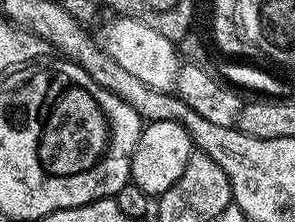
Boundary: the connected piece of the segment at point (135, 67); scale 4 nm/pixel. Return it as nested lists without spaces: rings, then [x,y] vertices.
[[[113,17],[110,23],[101,27],[101,32],[96,32],[95,39],[102,50],[106,51],[122,69],[127,69],[131,77],[139,77],[143,85],[151,85],[151,89],[160,91],[173,91],[177,85],[177,78],[183,66],[183,59],[177,56],[178,44],[172,39],[163,37],[151,25],[143,25],[138,19]]]

